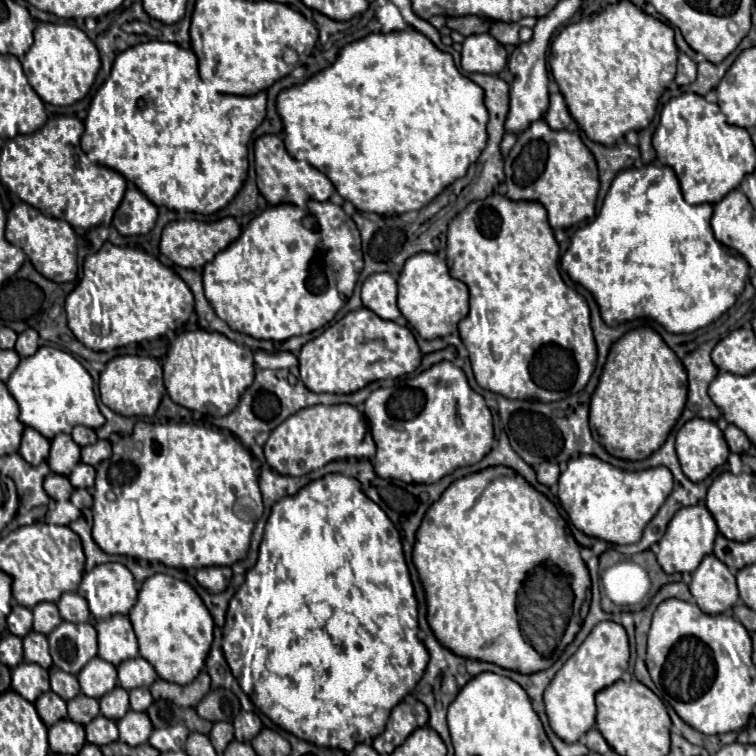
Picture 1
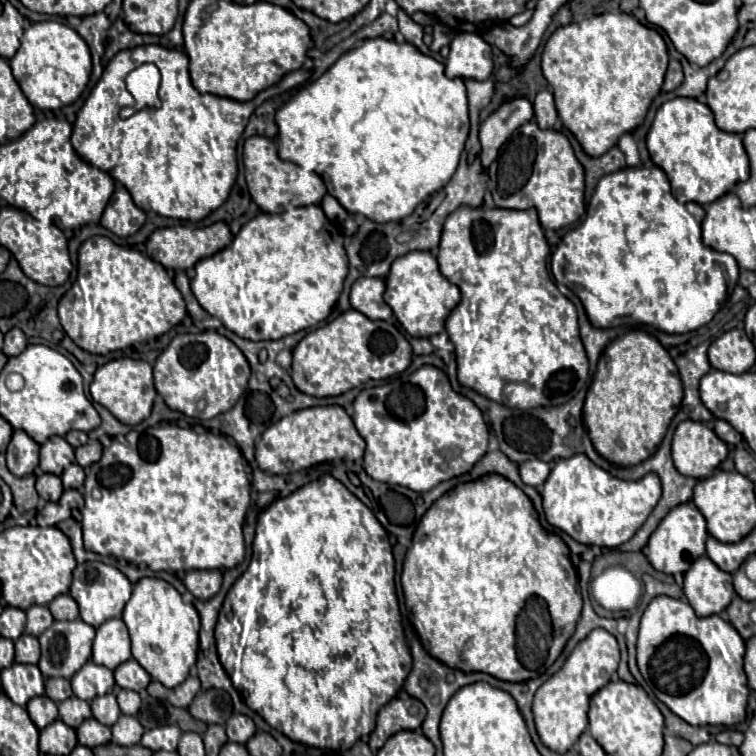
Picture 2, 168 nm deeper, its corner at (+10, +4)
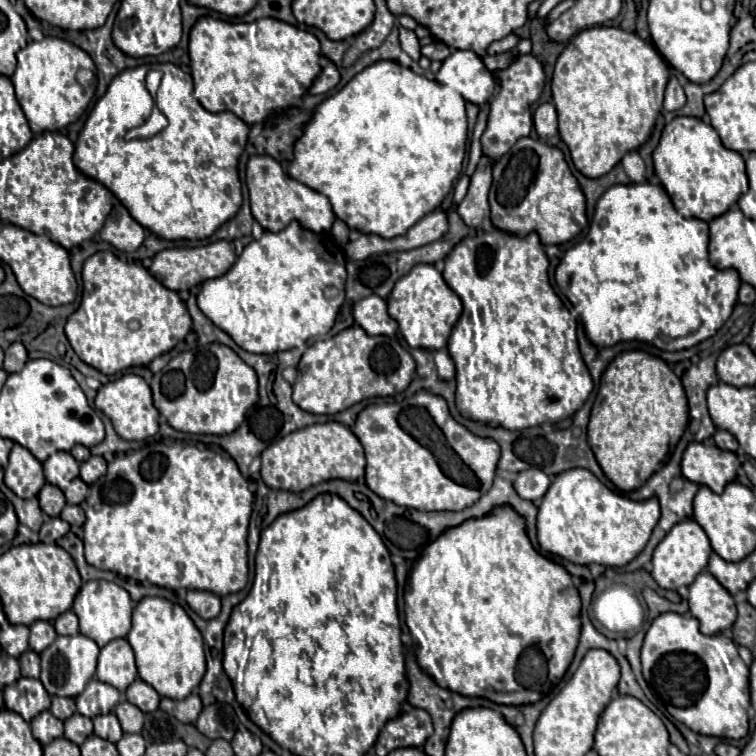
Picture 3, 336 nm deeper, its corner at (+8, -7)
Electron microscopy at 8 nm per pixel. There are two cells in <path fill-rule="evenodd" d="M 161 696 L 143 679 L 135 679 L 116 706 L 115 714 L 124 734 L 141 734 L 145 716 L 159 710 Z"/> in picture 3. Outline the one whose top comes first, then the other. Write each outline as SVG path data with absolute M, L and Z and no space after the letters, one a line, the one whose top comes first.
M135 679L128 690L125 691L123 697L146 715L159 710L160 694L143 679Z
M122 697L119 704L116 706L115 714L121 727L123 727L124 734L141 734L143 724L145 724L146 714L127 701L125 697Z

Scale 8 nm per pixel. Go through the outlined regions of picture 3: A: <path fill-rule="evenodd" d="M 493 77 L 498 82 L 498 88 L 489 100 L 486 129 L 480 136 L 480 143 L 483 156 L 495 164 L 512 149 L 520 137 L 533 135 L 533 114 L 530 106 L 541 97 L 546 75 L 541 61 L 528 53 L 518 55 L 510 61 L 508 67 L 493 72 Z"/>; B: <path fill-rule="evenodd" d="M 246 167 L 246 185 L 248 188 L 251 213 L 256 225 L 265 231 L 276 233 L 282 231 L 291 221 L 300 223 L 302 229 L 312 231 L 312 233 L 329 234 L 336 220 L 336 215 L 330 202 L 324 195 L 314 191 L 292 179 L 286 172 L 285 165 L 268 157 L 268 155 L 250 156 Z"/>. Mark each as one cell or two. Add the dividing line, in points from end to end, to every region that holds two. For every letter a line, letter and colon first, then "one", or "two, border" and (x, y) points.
A: one
B: one

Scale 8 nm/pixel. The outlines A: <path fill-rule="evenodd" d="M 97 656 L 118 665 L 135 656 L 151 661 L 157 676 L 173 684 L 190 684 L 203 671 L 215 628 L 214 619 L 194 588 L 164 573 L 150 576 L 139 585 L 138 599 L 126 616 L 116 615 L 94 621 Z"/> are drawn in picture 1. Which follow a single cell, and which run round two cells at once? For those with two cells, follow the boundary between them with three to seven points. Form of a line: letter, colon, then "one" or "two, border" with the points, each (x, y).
A: two, border (127, 614), (135, 633), (139, 655)

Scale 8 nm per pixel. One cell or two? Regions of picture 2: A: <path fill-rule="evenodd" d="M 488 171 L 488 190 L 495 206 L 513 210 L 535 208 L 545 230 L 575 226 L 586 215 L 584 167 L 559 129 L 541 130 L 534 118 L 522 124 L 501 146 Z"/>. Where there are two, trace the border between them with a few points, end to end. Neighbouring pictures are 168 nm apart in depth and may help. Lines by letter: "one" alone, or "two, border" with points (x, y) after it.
A: one

